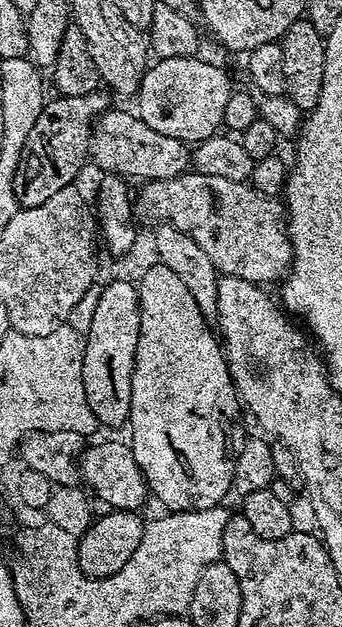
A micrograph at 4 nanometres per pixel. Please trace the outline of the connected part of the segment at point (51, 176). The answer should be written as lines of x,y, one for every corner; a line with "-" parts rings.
103,89
81,97
59,95
54,98
48,98
44,102
40,116
28,133
25,150
27,180
23,183
23,189
21,187
18,192
18,202
23,207
45,205
49,197
61,193
61,189
76,182
79,170
89,163
91,132
99,116
112,106
112,96

